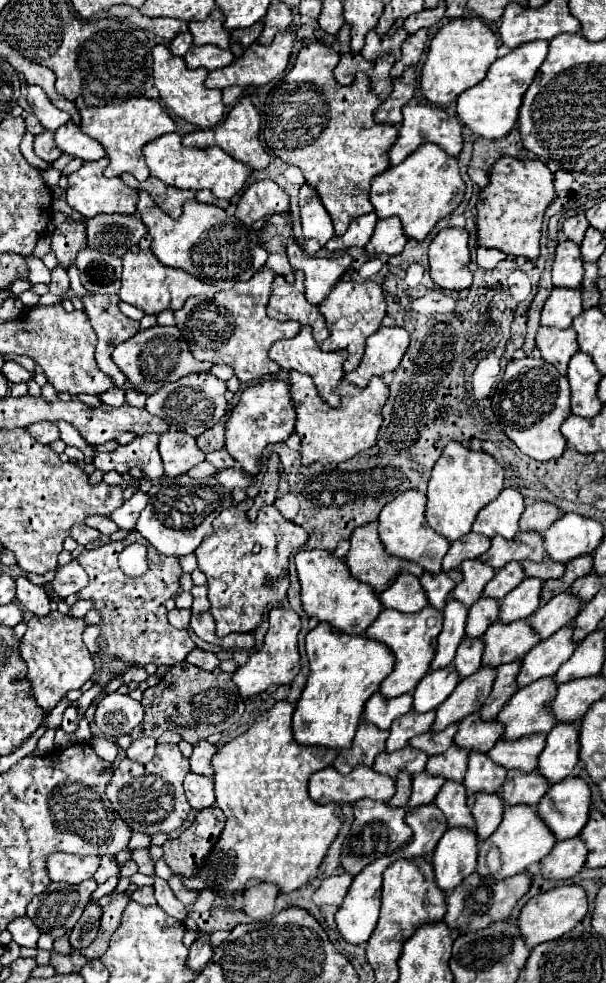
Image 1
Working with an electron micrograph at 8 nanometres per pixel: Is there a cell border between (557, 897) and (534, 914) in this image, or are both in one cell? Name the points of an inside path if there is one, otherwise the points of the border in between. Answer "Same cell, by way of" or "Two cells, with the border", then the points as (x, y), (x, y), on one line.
Same cell, by way of (549, 912)

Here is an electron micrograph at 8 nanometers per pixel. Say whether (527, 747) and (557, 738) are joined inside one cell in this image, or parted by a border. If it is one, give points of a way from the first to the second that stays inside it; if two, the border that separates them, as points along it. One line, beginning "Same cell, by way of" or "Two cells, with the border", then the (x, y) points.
Two cells, with the border (537, 771), (538, 758), (539, 755), (542, 753), (544, 746), (546, 745), (547, 733)

